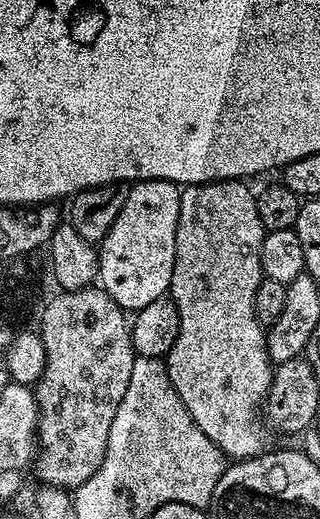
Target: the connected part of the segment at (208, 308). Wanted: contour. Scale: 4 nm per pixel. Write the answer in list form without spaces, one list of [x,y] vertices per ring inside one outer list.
[[[222,179],[216,183],[196,183],[187,185],[179,192],[179,216],[177,217],[177,245],[175,246],[175,281],[169,292],[169,297],[177,305],[177,313],[181,317],[181,329],[177,341],[173,341],[173,349],[165,357],[169,381],[173,381],[173,389],[177,389],[177,397],[189,409],[189,417],[217,445],[217,449],[227,456],[228,460],[238,461],[240,459],[254,459],[255,456],[264,454],[263,427],[261,421],[261,408],[264,406],[267,394],[271,388],[271,376],[273,364],[267,352],[267,333],[264,324],[259,322],[255,312],[255,298],[261,281],[265,278],[263,274],[263,262],[261,261],[261,249],[263,248],[263,237],[265,228],[261,221],[259,212],[259,201],[256,192],[247,188],[246,182],[237,179]]]

